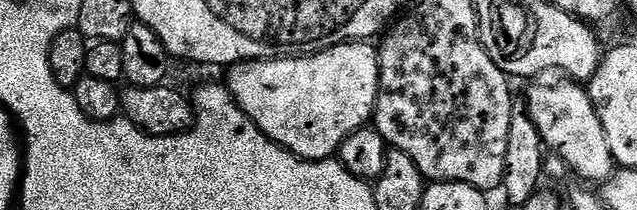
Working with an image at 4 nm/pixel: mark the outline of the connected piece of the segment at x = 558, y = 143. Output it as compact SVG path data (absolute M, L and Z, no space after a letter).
M537 81L532 84L534 85L533 88L529 91L529 103L527 102L527 110L529 113L529 116L531 117L531 121L535 121L535 125L539 129L539 133L541 134L541 139L544 141L546 148L552 154L558 155L559 158L564 161L566 168L571 169L572 174L573 171L575 174L578 175L581 179L586 179L586 184L589 185L600 185L605 182L606 179L610 179L610 177L613 175L615 170L615 164L613 161L613 155L611 152L609 152L609 146L607 145L607 137L605 136L605 130L603 129L603 125L599 121L599 117L597 116L597 110L593 107L593 102L589 99L589 93L588 90L580 82L577 81L561 81L565 83L541 83L545 81Z

